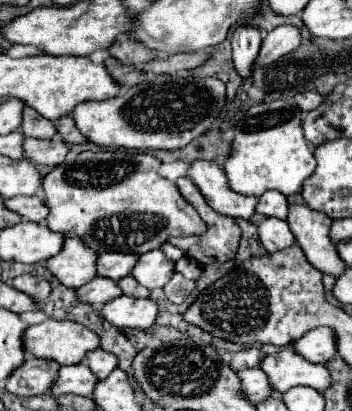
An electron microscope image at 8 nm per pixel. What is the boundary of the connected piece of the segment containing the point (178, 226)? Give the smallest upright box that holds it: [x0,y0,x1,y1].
[44,149,206,255]

